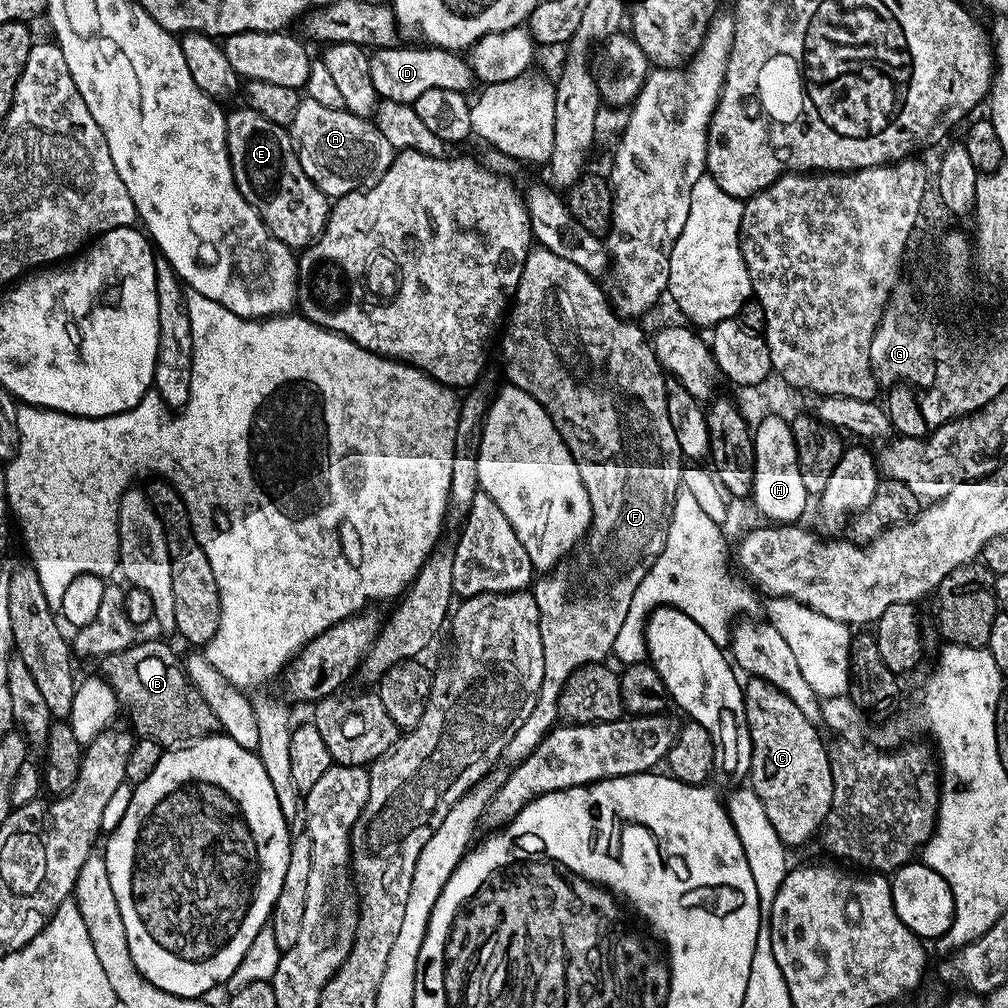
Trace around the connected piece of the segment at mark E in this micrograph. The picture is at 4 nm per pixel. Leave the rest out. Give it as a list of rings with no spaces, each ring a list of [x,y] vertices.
[[[247,106],[227,113],[226,142],[234,182],[242,190],[242,198],[258,210],[262,222],[287,248],[303,250],[324,233],[330,211],[329,197],[316,189],[316,184],[305,174],[296,156],[289,129],[282,124],[262,118]]]

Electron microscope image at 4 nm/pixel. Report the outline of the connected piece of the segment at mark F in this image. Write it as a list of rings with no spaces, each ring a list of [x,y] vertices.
[[[533,247],[524,263],[520,285],[515,290],[514,303],[503,329],[507,383],[526,390],[526,394],[533,396],[550,413],[557,425],[563,426],[560,437],[576,459],[578,474],[582,474],[592,507],[592,524],[583,543],[571,556],[535,581],[544,655],[542,690],[530,718],[526,718],[518,734],[510,738],[503,754],[505,761],[526,759],[552,731],[560,714],[558,702],[564,683],[574,670],[587,664],[599,664],[612,656],[614,638],[618,638],[618,630],[622,630],[622,622],[626,622],[630,610],[630,598],[634,598],[634,590],[638,590],[650,566],[658,562],[662,546],[666,546],[674,500],[682,487],[682,455],[667,414],[666,373],[656,360],[649,337],[644,337],[643,330],[636,325],[639,323],[622,318],[610,296],[608,300],[599,286],[590,274],[565,258],[544,247]]]

